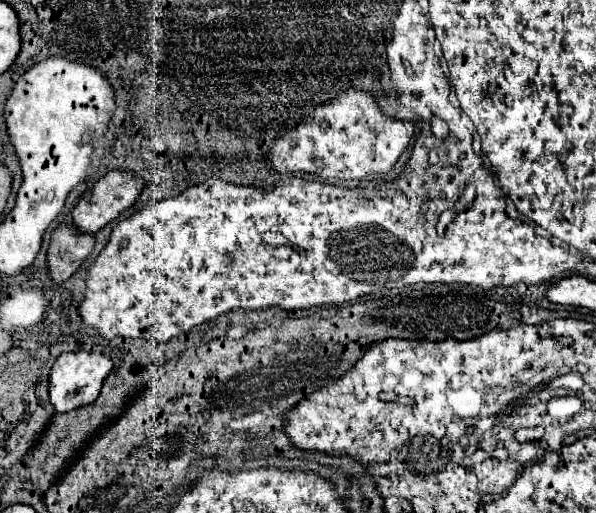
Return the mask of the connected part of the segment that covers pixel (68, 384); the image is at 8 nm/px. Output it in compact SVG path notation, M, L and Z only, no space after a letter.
M66 352L60 354L56 364L50 370L50 402L58 412L70 412L74 408L92 404L98 394L104 378L112 370L112 358L100 352Z

